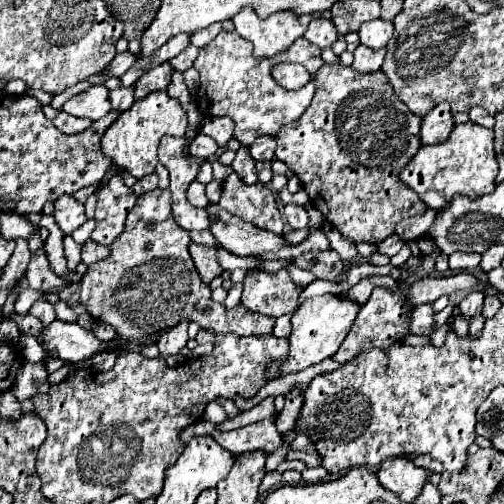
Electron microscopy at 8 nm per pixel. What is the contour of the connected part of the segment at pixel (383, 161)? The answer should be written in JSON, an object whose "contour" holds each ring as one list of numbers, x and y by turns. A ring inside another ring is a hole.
{"contour":[[325,63,311,81,315,81,315,97,299,121,283,125,283,129,279,129,275,157,301,179,311,203,341,233,343,239,351,241,353,245,361,241,379,245,395,233,395,227,403,219,423,215,427,211,419,195,399,179,401,169,421,147,421,117,413,115,407,105,399,101,381,71,359,73,351,67,343,67,341,63]]}

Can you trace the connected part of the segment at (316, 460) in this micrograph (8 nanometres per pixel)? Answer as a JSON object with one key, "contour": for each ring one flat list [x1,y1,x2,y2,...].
{"contour":[[291,453,287,455,287,459,301,459,307,463,307,467,321,467,321,455,319,453,313,453,313,455,305,455,305,453]]}

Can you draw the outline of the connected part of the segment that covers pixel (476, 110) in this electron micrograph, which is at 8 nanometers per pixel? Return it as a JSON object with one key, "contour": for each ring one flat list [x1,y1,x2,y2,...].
{"contour":[[473,107,471,111,469,111,469,119,473,121,473,123,479,123,481,127,493,127,495,125,495,119,483,109,483,107]]}

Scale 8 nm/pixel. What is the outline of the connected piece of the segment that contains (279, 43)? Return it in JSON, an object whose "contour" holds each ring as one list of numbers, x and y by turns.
{"contour":[[245,7,233,17,233,25,241,37,253,43,253,55,265,59,283,53,305,33,305,27,297,21,297,15,287,11,259,19,251,7]]}

